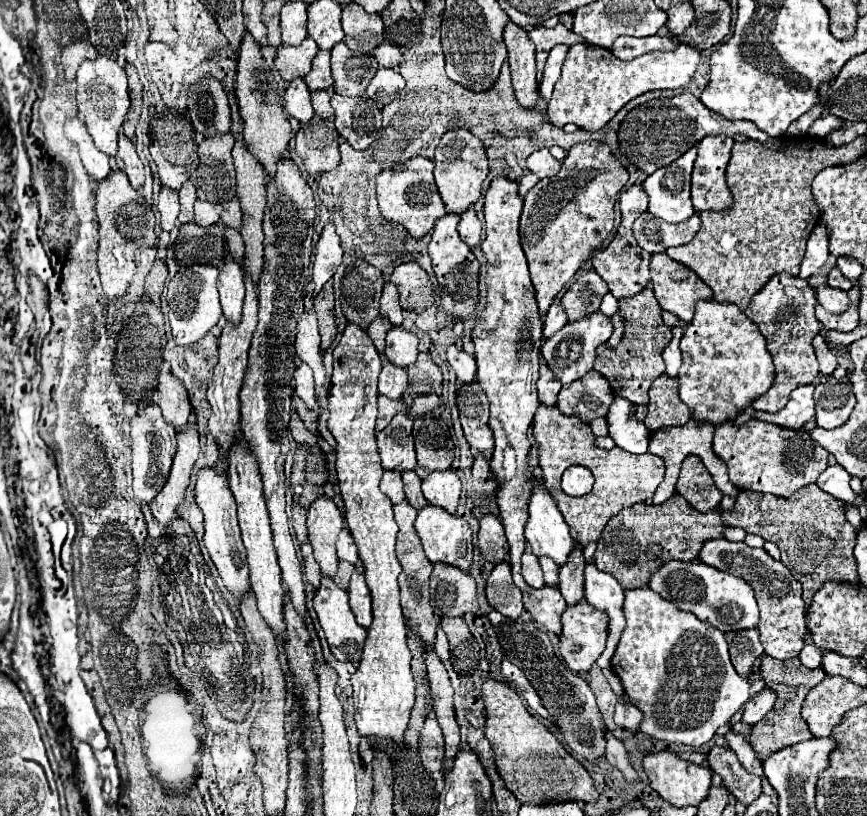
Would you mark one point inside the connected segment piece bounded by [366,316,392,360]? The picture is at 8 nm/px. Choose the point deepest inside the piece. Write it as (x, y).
(377, 330)

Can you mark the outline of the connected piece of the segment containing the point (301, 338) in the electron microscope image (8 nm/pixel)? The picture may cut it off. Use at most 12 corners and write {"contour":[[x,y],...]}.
{"contour":[[312,304],[296,320],[296,356],[324,384],[318,322]]}

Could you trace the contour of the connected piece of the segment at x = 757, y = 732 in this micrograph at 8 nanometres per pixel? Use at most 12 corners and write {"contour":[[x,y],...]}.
{"contour":[[762,656],[764,688],[776,704],[748,736],[756,756],[810,740],[800,716],[826,678],[798,658]]}

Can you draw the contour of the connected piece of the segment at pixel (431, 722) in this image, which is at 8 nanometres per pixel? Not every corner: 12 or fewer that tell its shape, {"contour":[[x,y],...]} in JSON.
{"contour":[[428,716],[418,752],[422,758],[436,758],[444,746],[442,730],[434,716]]}

